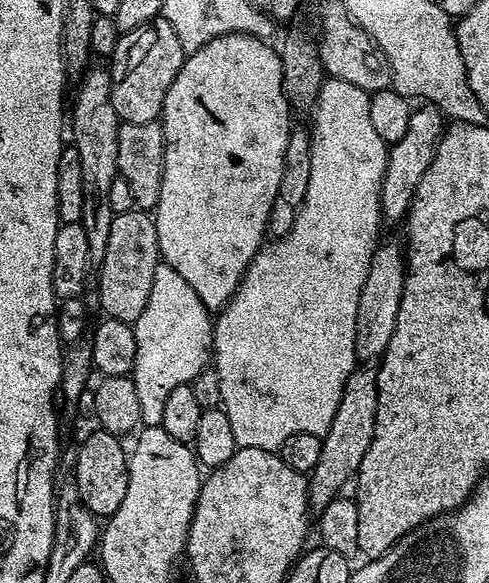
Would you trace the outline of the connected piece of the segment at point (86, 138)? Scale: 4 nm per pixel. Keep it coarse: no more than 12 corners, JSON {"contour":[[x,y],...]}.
{"contour":[[110,72],[81,76],[68,131],[84,180],[82,228],[104,261],[119,178]]}

